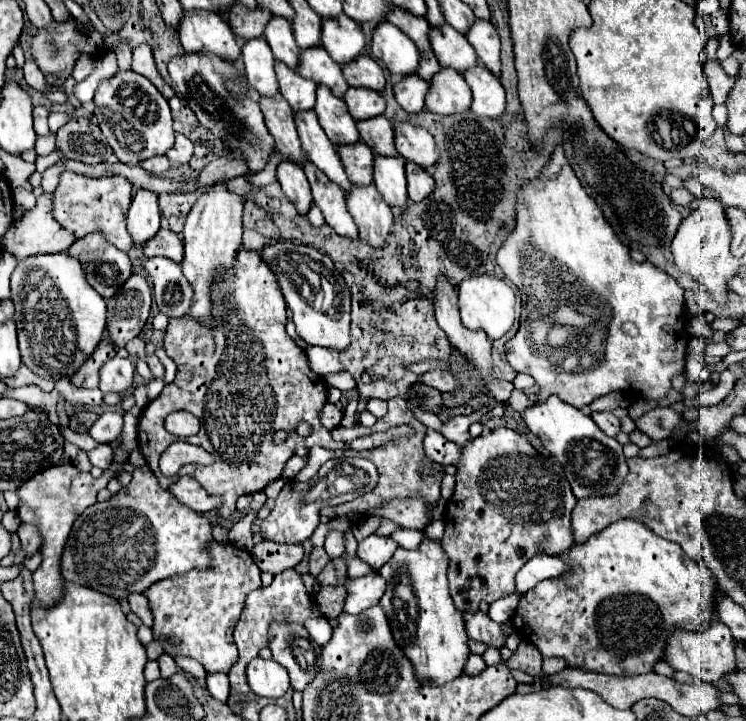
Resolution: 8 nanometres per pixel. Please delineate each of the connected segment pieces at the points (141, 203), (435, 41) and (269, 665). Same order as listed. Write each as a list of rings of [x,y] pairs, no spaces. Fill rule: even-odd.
[[[135,190],[131,208],[127,212],[127,232],[135,246],[145,246],[159,232],[157,196],[149,190]]]
[[[443,24],[443,28],[431,28],[429,40],[443,68],[453,68],[459,74],[465,74],[465,70],[479,64],[473,46],[449,24]]]
[[[259,656],[249,662],[247,680],[251,690],[257,696],[265,696],[265,698],[279,698],[289,688],[287,670],[275,660],[263,660]]]

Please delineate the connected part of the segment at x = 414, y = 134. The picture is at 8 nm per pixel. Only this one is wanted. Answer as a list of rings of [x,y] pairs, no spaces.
[[[395,122],[395,146],[397,152],[415,164],[419,164],[425,170],[431,170],[433,164],[437,164],[437,144],[433,136],[419,128],[411,126],[407,122]]]

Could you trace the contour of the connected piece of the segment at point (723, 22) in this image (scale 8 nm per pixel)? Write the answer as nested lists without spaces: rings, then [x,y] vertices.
[[[725,10],[713,12],[713,14],[711,14],[711,22],[713,22],[713,26],[715,26],[717,36],[729,34],[729,18],[727,18],[727,12],[725,12]]]

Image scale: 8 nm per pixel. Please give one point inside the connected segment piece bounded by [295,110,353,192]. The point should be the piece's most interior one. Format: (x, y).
(321, 152)

